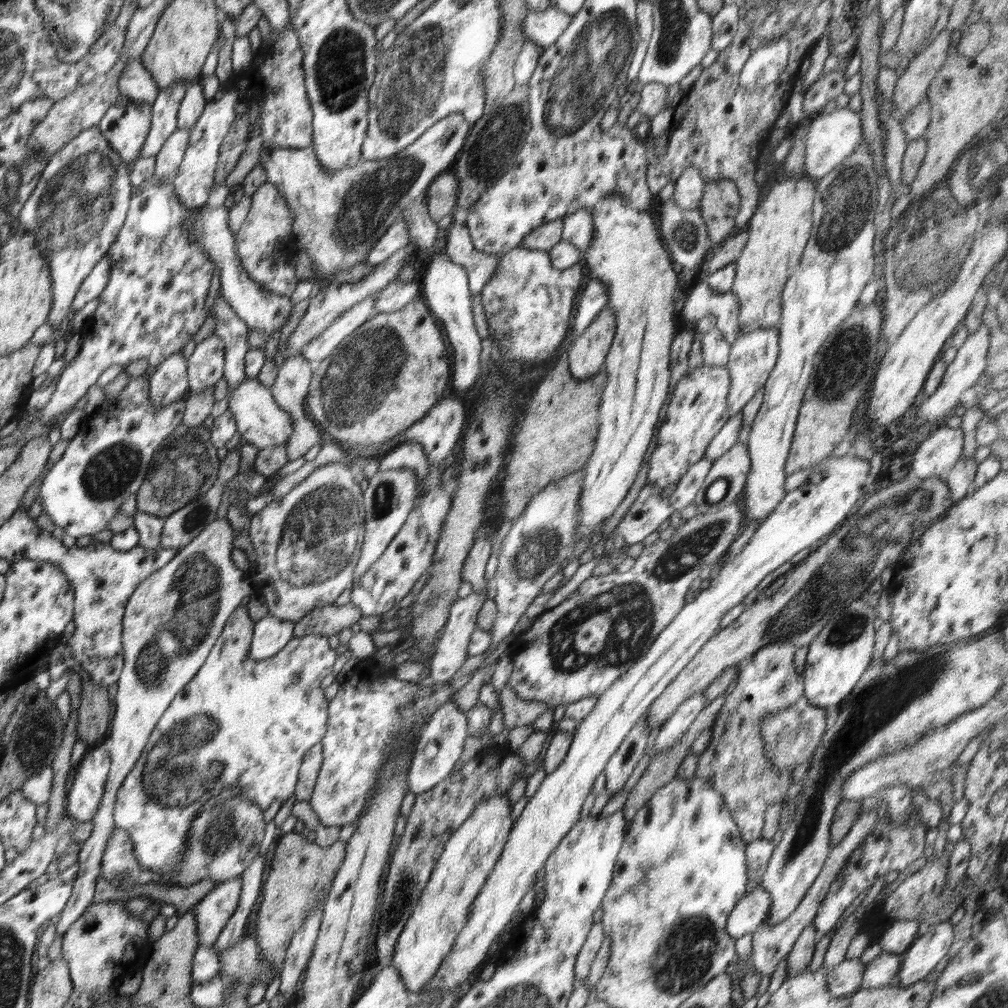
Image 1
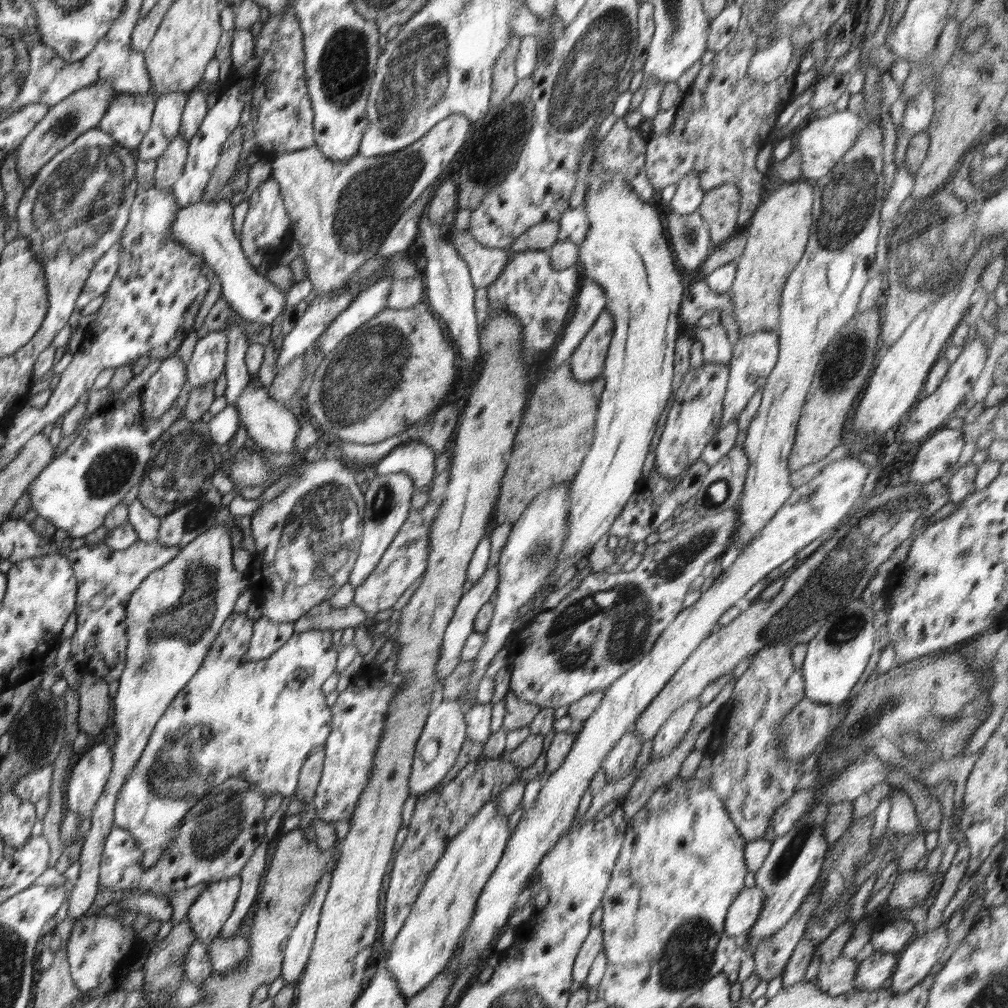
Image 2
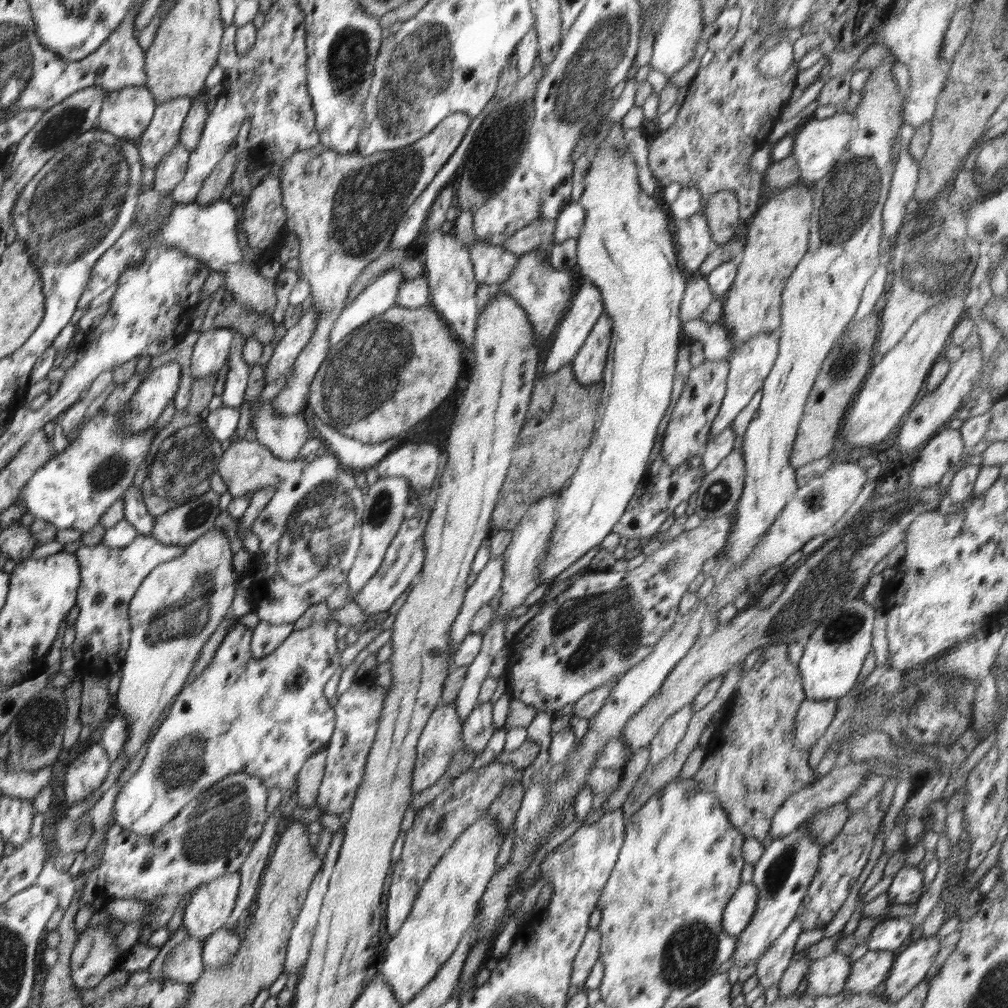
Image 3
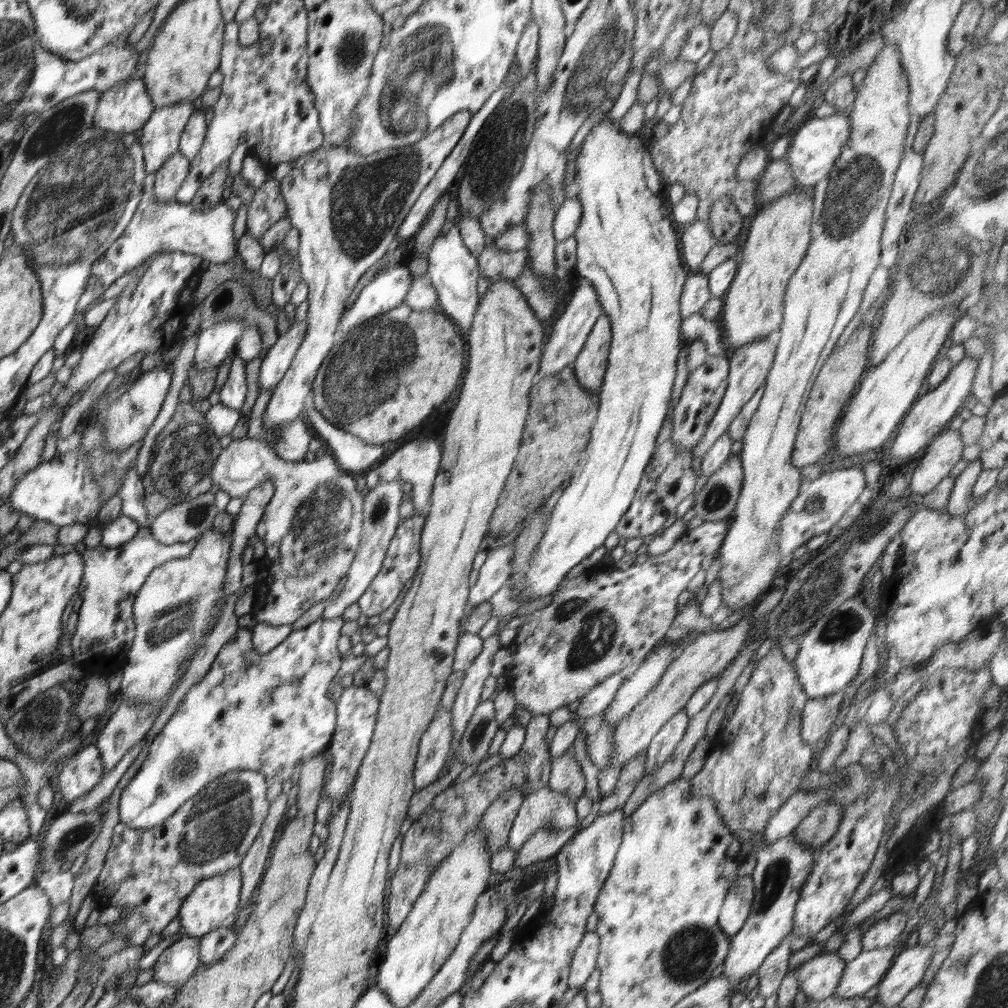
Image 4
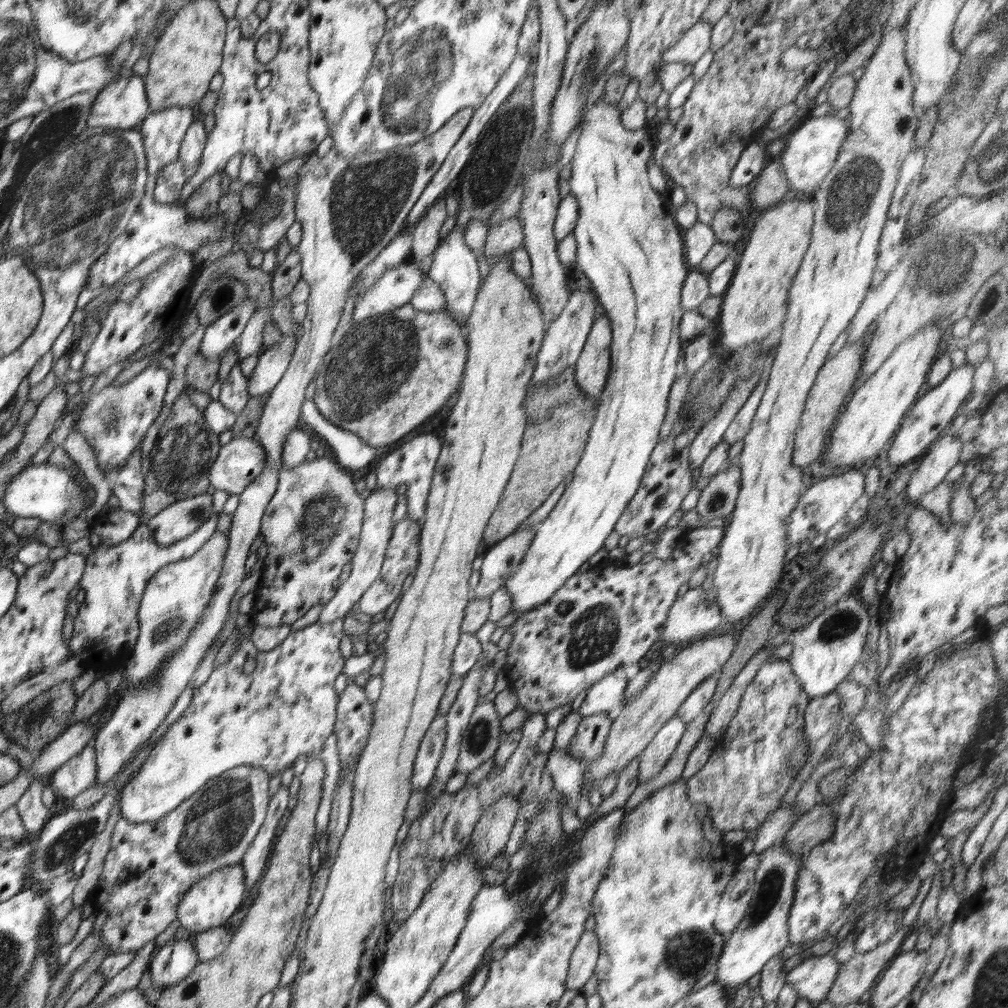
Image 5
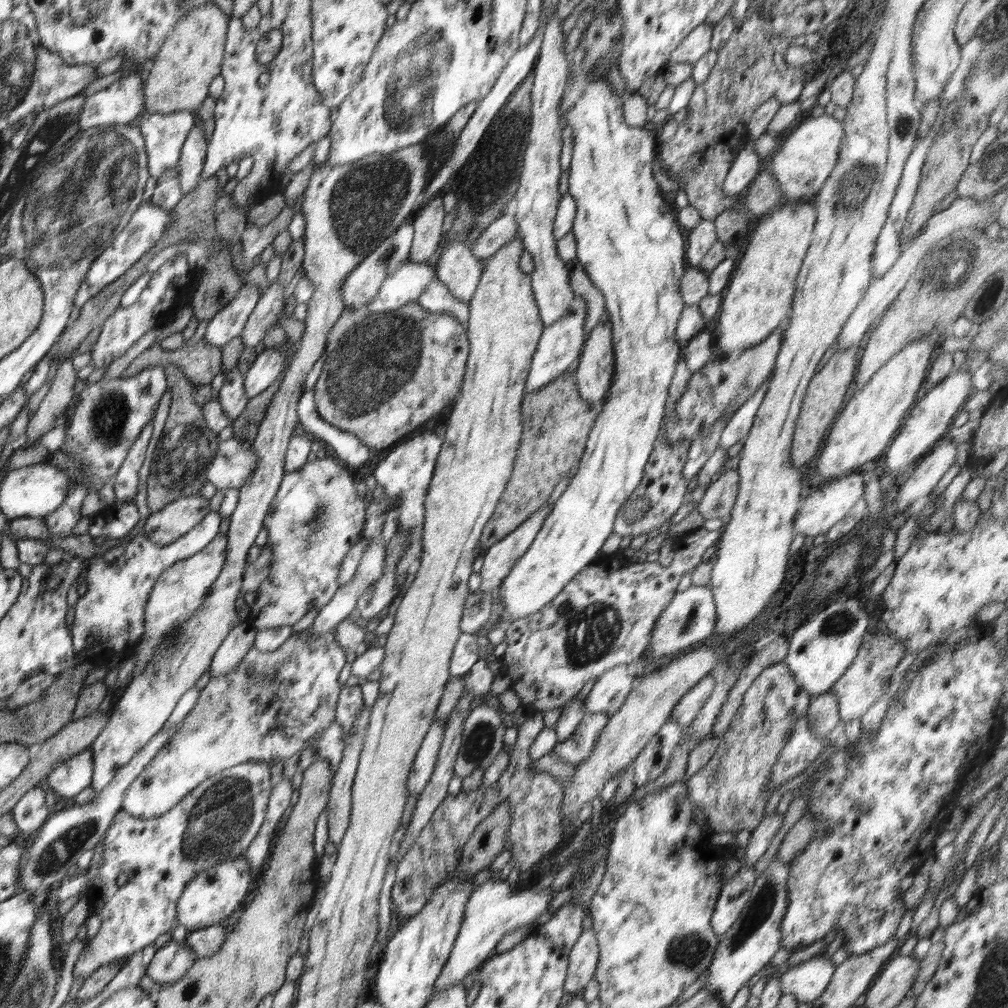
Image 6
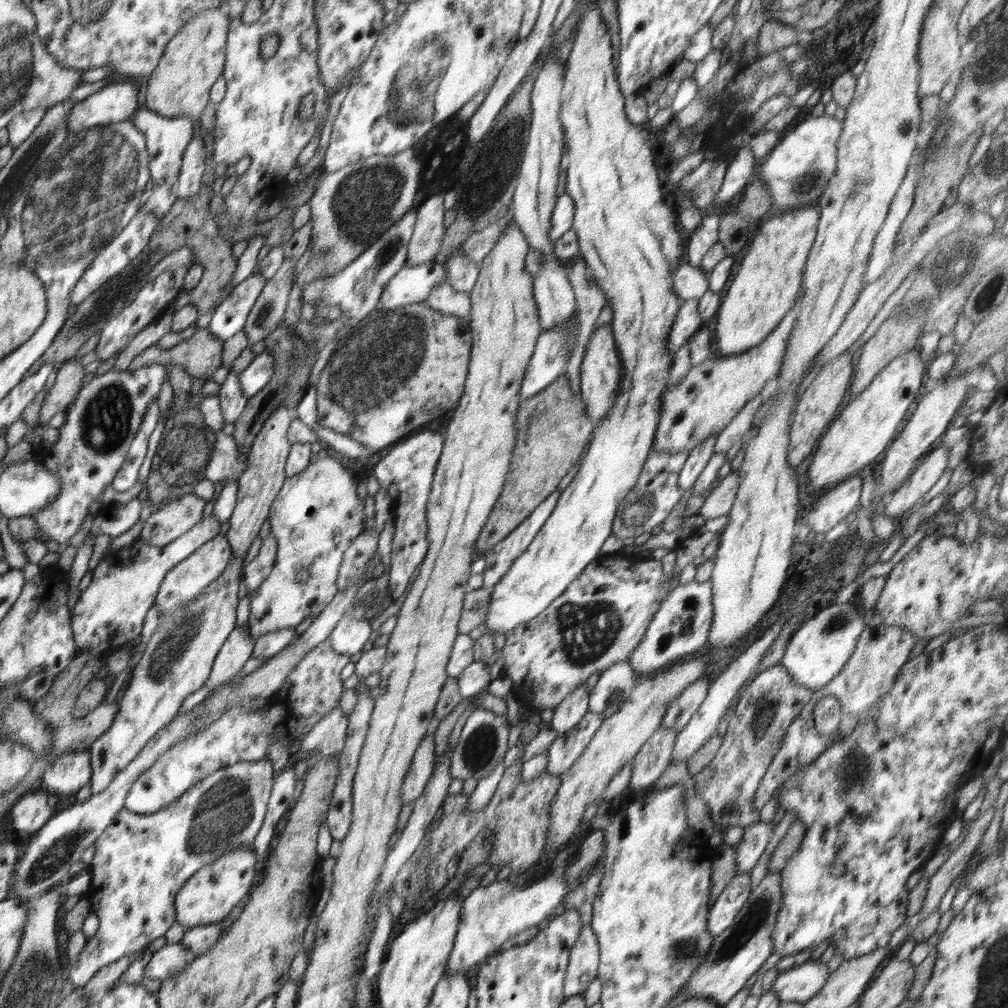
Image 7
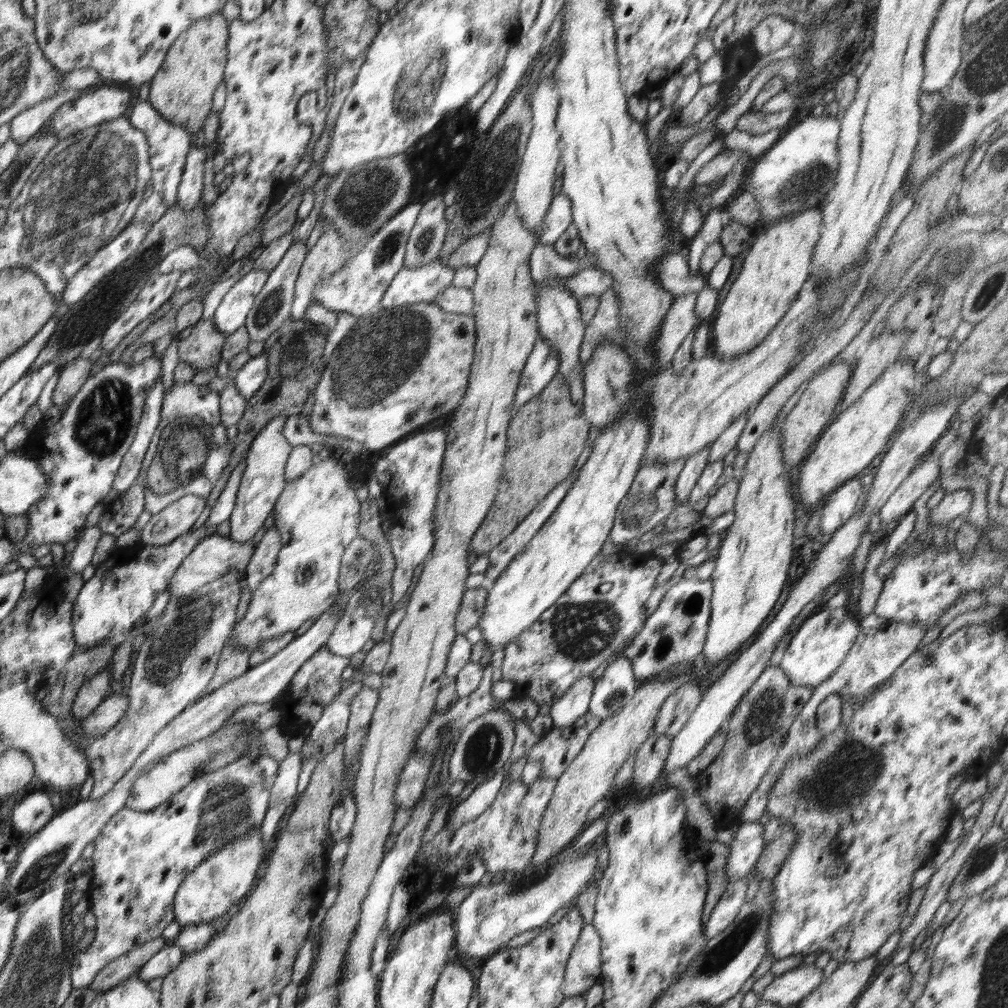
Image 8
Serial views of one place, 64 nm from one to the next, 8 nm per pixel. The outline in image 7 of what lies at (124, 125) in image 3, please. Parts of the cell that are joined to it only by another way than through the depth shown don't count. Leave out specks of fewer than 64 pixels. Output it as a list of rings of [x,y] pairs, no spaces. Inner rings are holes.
[[[125,79],[110,83],[76,102],[68,115],[68,130],[78,133],[99,125],[131,120],[138,110],[139,83]]]

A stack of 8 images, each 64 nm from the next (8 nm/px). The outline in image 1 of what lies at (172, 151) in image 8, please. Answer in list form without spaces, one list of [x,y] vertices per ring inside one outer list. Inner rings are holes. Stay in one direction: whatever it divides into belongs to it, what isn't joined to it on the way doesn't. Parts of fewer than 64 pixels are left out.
[[[174,81],[165,89],[160,89],[157,98],[152,103],[151,128],[146,141],[140,149],[141,157],[156,156],[172,132],[178,129],[178,110],[184,99],[186,85]]]

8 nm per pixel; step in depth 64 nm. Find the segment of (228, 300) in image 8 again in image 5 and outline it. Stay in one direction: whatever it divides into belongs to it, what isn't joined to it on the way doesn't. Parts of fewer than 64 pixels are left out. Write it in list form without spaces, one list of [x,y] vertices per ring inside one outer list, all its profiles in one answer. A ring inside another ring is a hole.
[[[247,295],[242,304],[210,323],[199,344],[199,352],[207,360],[222,359],[226,350],[238,342],[239,336],[256,309],[254,299]]]

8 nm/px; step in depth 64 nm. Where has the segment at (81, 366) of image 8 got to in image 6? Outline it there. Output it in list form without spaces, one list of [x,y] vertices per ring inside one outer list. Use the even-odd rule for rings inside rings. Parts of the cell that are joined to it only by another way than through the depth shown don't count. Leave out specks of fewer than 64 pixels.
[[[71,359],[60,362],[50,390],[40,403],[39,408],[29,418],[25,432],[27,440],[23,444],[25,450],[29,446],[38,444],[38,438],[55,427],[56,418],[67,415],[68,404],[75,394],[74,386],[78,381],[77,372],[78,370]]]

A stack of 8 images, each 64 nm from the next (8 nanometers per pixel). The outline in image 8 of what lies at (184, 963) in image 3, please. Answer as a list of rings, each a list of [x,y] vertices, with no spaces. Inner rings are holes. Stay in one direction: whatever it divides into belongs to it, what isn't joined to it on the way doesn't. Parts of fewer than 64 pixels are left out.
[[[166,945],[139,968],[137,976],[144,982],[164,978],[185,956],[186,953],[178,945]]]

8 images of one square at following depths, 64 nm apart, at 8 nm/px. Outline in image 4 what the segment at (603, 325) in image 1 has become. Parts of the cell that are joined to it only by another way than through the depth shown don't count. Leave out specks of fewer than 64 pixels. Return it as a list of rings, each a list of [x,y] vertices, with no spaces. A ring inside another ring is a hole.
[[[601,314],[594,323],[580,354],[573,362],[575,378],[587,391],[598,392],[604,382],[612,340],[611,322]]]

